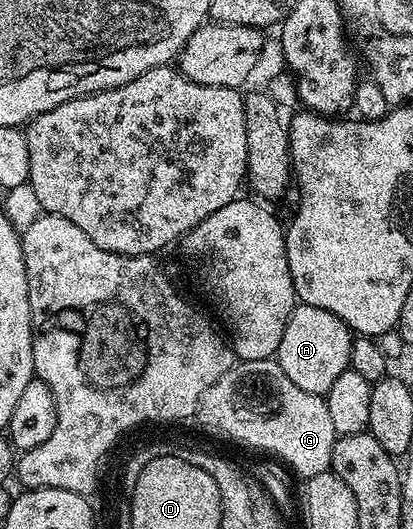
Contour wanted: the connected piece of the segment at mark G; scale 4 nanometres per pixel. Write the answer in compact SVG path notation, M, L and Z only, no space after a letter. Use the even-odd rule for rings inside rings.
M277 358L235 362L234 367L228 369L228 373L224 373L224 377L220 377L220 381L208 389L208 393L204 393L196 419L208 430L226 439L235 439L254 451L267 451L267 456L281 461L295 476L302 475L303 480L331 470L336 436L326 400L321 395L304 393L300 385L292 385L292 381L288 381L288 373L280 369ZM257 375L262 379L270 379L271 389L278 394L278 408L271 415L266 411L249 411L238 404L242 399L241 387L245 385L246 379L254 379Z

